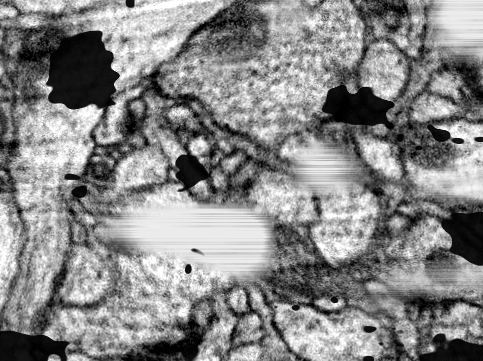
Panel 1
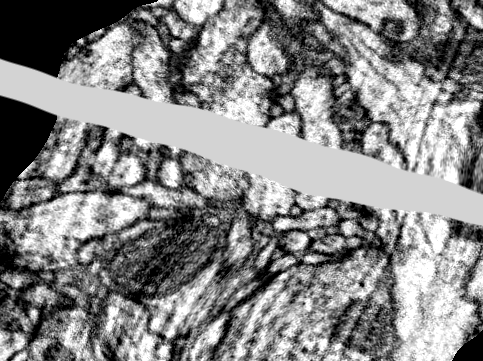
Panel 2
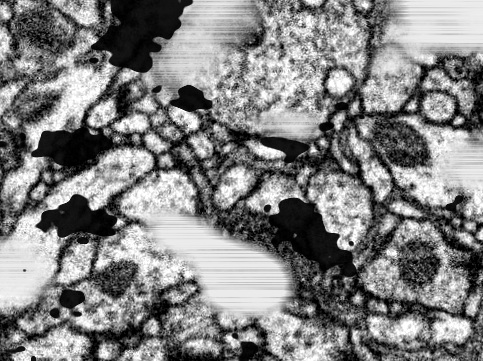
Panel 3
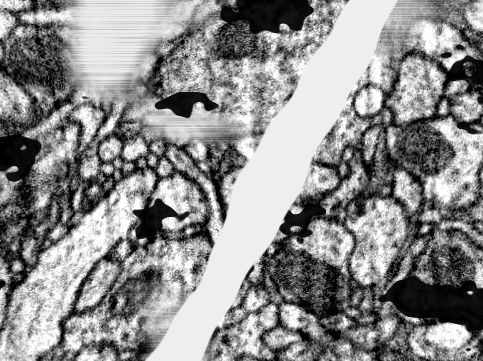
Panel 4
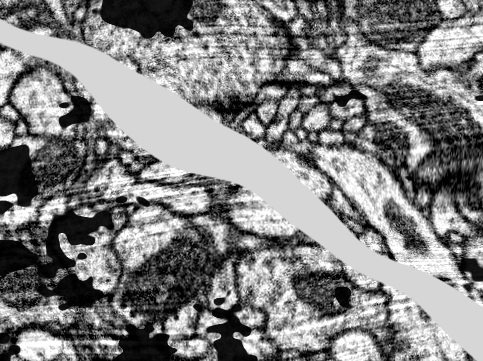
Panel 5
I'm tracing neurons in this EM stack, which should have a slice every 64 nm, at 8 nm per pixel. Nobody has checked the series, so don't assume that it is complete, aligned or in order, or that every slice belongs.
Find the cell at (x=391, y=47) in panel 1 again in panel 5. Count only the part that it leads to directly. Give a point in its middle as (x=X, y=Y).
(x=41, y=100)

